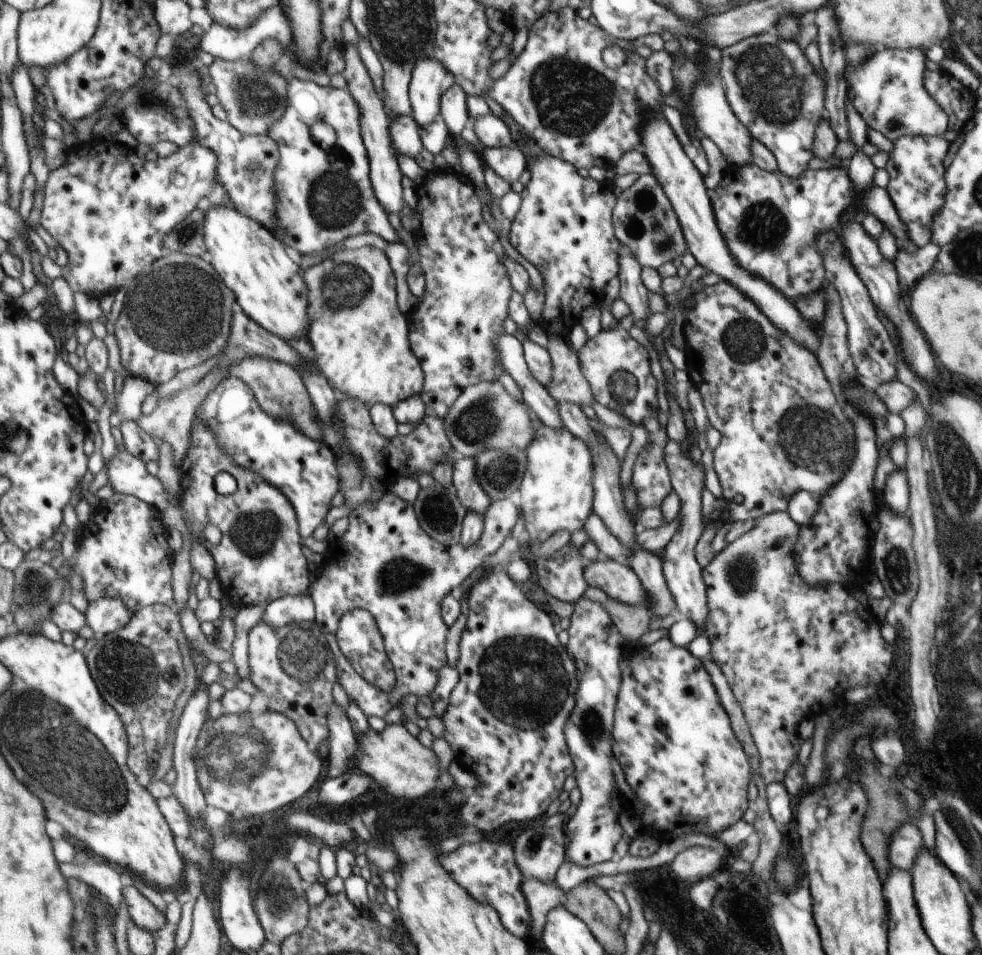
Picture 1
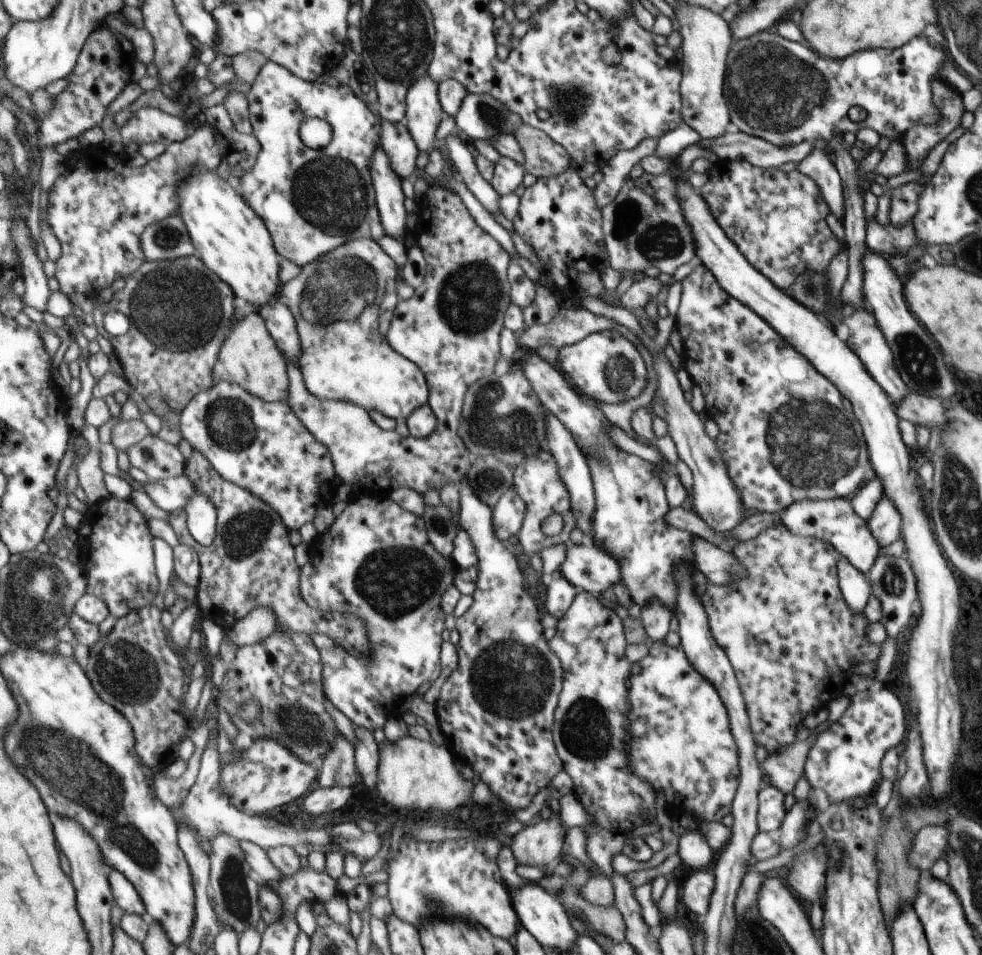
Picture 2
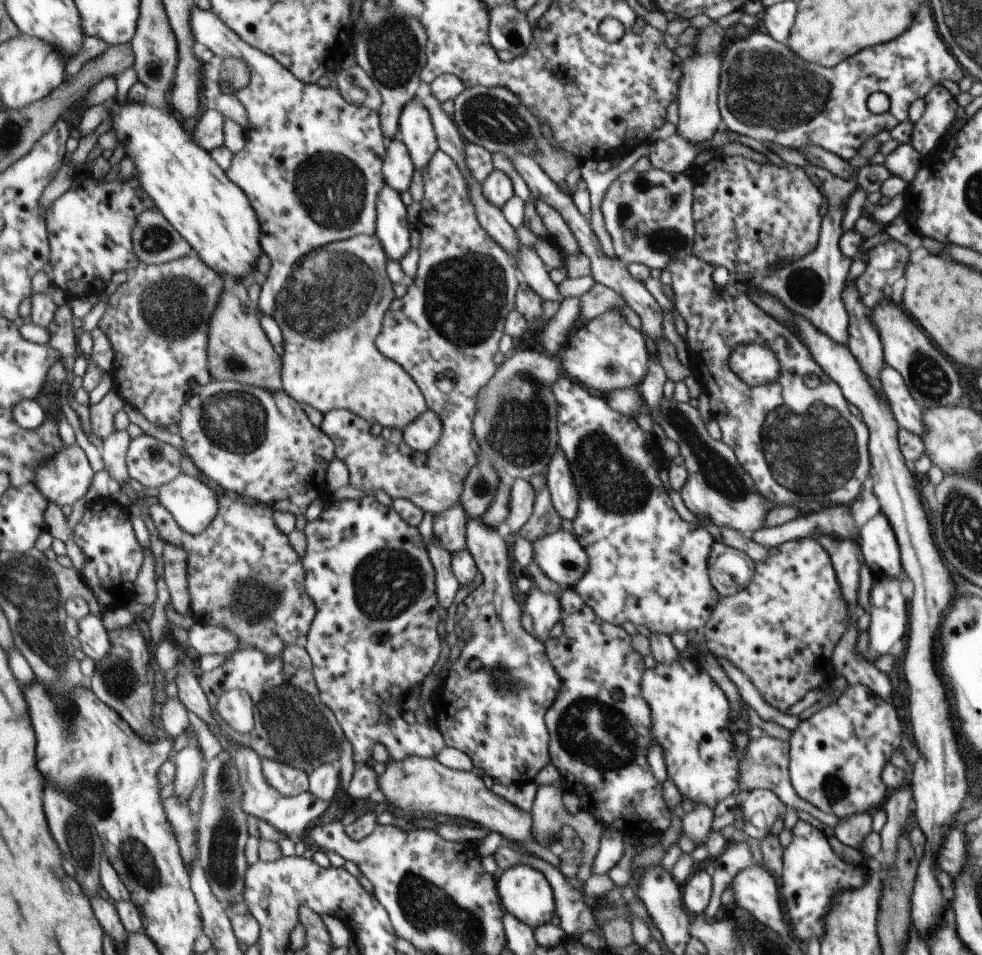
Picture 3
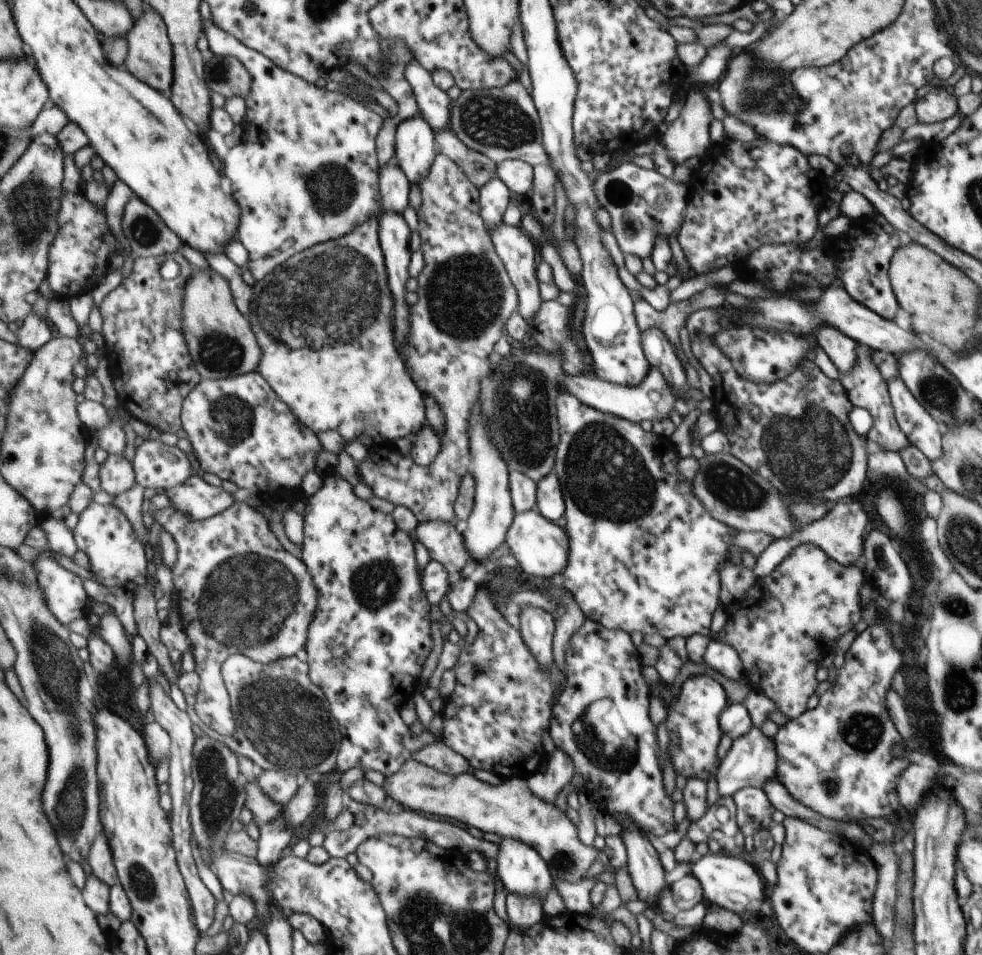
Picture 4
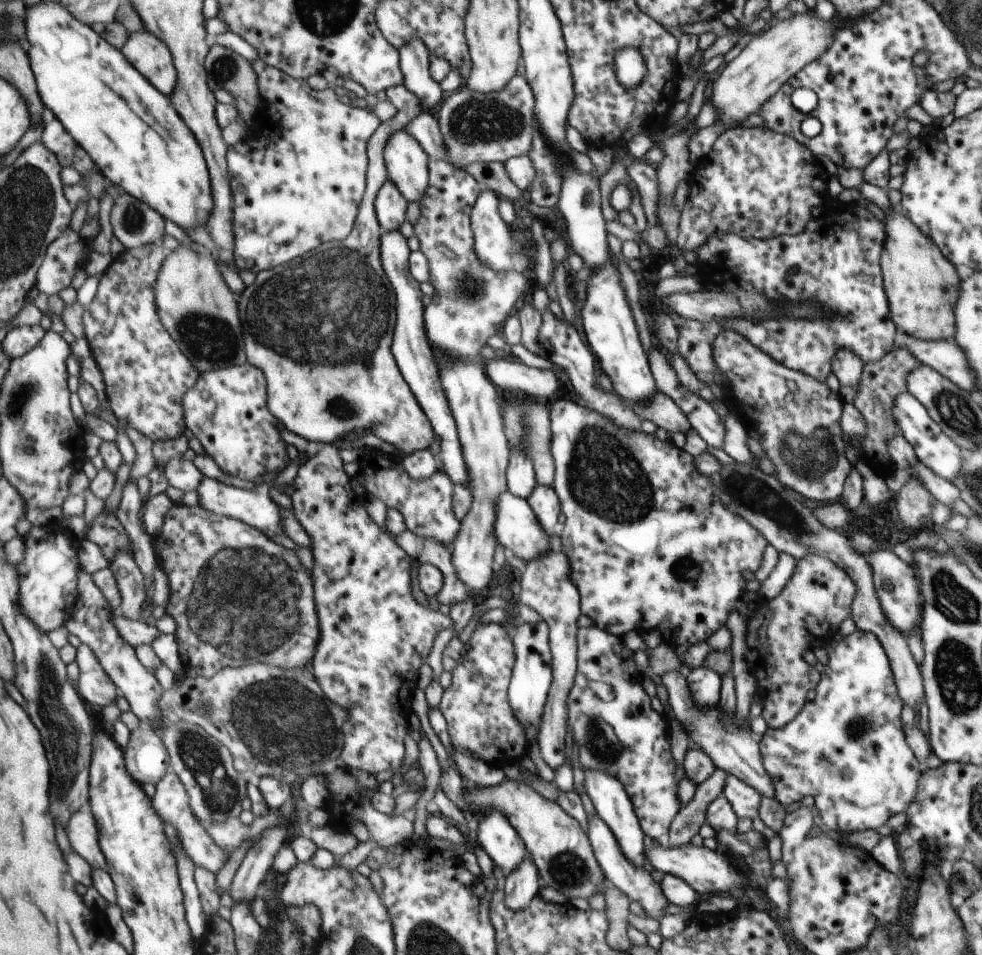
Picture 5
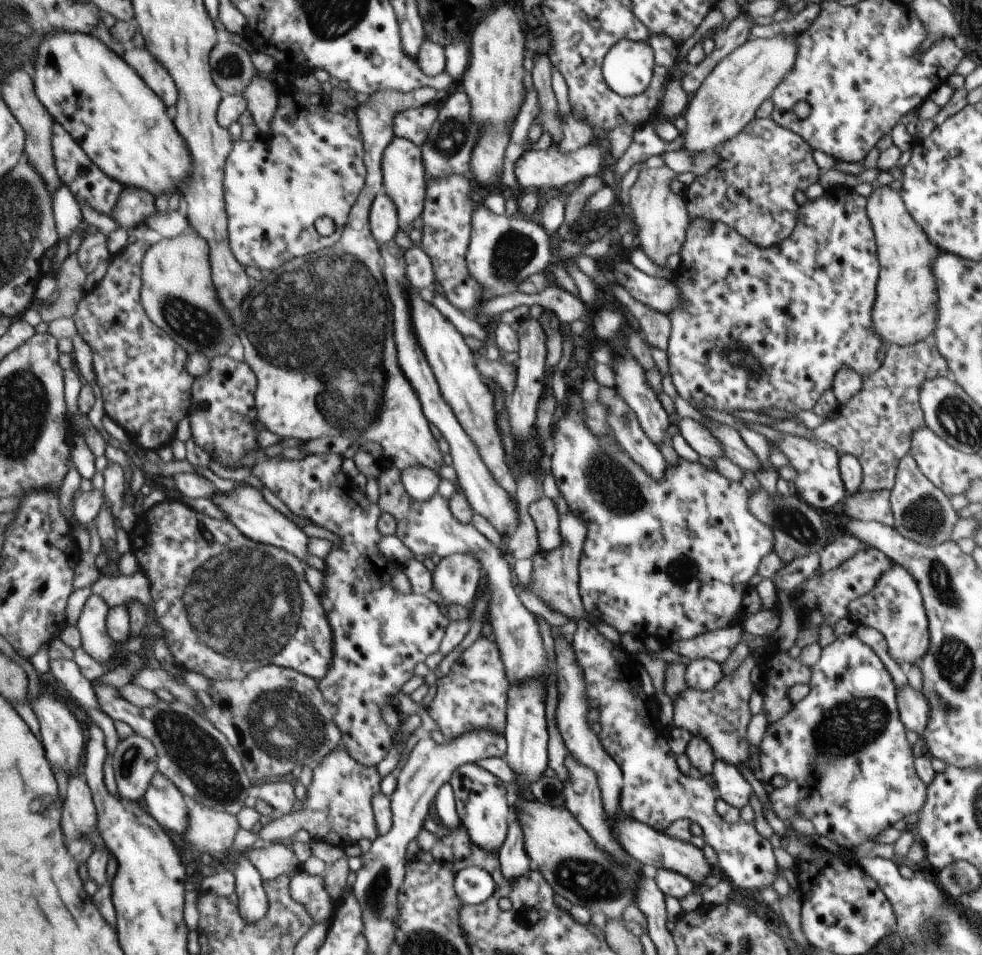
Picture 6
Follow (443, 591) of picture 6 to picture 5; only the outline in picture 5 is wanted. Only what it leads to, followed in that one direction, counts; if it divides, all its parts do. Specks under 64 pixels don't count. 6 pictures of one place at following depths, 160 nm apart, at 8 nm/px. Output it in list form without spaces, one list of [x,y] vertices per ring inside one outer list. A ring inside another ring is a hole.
[[[446,359],[439,363],[440,377],[448,394],[449,402],[457,423],[457,436],[462,457],[467,467],[467,478],[472,499],[465,516],[460,520],[459,534],[453,543],[452,559],[457,576],[469,593],[483,588],[491,578],[491,560],[495,548],[494,521],[496,520],[496,501],[505,492],[507,458],[510,458],[507,440],[501,426],[499,404],[495,402],[497,392],[487,380],[486,372],[479,363],[459,361],[451,364]]]

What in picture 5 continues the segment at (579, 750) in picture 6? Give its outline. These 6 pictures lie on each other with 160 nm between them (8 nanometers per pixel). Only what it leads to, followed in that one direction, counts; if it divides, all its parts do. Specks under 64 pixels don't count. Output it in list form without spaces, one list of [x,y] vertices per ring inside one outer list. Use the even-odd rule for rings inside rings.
[[[582,769],[584,772],[584,792],[591,800],[596,815],[609,827],[613,833],[622,855],[633,866],[645,866],[646,858],[644,855],[643,834],[640,829],[636,814],[633,812],[631,802],[629,802],[628,794],[624,791],[621,783],[612,776],[594,771],[593,769]]]

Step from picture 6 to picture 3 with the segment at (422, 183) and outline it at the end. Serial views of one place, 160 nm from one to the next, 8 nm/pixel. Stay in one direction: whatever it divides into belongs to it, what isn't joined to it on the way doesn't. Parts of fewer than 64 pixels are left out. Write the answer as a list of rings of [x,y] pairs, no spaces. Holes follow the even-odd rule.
[[[421,99],[410,100],[404,108],[399,137],[408,146],[417,169],[424,170],[440,150],[432,112]]]

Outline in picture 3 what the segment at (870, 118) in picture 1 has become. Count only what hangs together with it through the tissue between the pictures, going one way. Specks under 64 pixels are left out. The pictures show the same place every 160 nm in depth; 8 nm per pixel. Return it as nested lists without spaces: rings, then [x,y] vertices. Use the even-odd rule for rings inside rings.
[[[920,4],[913,23],[897,39],[864,48],[855,55],[848,56],[831,68],[805,62],[785,43],[773,40],[763,30],[751,32],[746,38],[728,39],[721,48],[720,75],[718,84],[718,111],[726,130],[749,136],[764,145],[771,142],[785,148],[797,149],[801,145],[812,144],[827,149],[844,161],[857,154],[863,140],[873,138],[881,130],[891,130],[895,124],[907,121],[907,108],[915,98],[923,98],[941,78],[956,83],[964,72],[955,62],[937,32],[927,4]],[[872,92],[883,92],[889,101],[889,108],[882,114],[873,114],[865,107],[865,100]]]

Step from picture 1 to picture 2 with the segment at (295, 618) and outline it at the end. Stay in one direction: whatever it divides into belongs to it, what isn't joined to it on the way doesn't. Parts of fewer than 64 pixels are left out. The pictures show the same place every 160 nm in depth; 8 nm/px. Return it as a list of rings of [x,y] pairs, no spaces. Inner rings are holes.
[[[257,607],[245,620],[231,626],[231,630],[223,631],[223,641],[231,639],[238,648],[255,644],[265,639],[274,639],[280,630],[278,614],[270,607]]]

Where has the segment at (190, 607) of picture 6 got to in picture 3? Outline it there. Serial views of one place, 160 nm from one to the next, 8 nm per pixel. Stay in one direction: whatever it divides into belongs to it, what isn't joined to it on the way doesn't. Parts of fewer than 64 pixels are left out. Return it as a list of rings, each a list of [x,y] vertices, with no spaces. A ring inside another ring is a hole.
[[[217,493],[217,496],[220,510],[210,527],[200,535],[185,532],[173,513],[159,502],[150,507],[150,517],[161,539],[166,543],[182,546],[187,551],[191,615],[195,622],[227,627],[239,635],[239,649],[256,646],[267,656],[279,656],[287,644],[303,641],[317,616],[316,601],[306,591],[307,572],[304,569],[303,557],[294,546],[291,546],[287,534],[279,530],[275,522],[274,508],[259,502],[252,505],[245,504],[239,495],[233,493],[231,496],[227,493]],[[235,689],[221,695],[215,711],[225,724],[237,732],[250,733],[256,727],[256,704],[246,690]]]

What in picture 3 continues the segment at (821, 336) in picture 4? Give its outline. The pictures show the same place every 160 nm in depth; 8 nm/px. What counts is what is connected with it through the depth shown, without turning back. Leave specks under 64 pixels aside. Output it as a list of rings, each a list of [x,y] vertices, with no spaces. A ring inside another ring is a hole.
[[[811,163],[802,166],[802,169],[804,172],[809,172],[809,176],[813,176],[812,183],[820,189],[826,200],[819,244],[808,255],[802,256],[800,259],[793,259],[790,263],[783,265],[779,271],[773,272],[771,276],[757,278],[754,287],[758,291],[772,294],[789,310],[811,320],[819,332],[826,334],[831,340],[845,345],[848,337],[848,316],[840,292],[844,287],[847,269],[852,260],[841,254],[837,247],[837,241],[842,235],[841,221],[844,215],[844,204],[850,192],[854,190],[856,181],[853,178],[843,180],[840,176],[832,175],[831,172]]]

